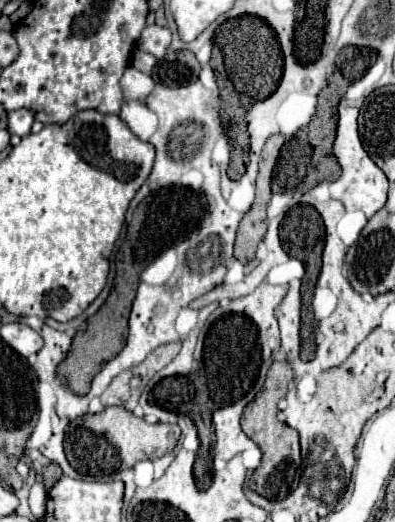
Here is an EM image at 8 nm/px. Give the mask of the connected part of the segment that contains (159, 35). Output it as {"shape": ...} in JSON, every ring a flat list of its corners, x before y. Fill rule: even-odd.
{"shape":[[150,24,142,30,140,36,140,50,154,54,158,60,164,58,168,46,172,42,172,32,168,26,158,26,158,24]]}

